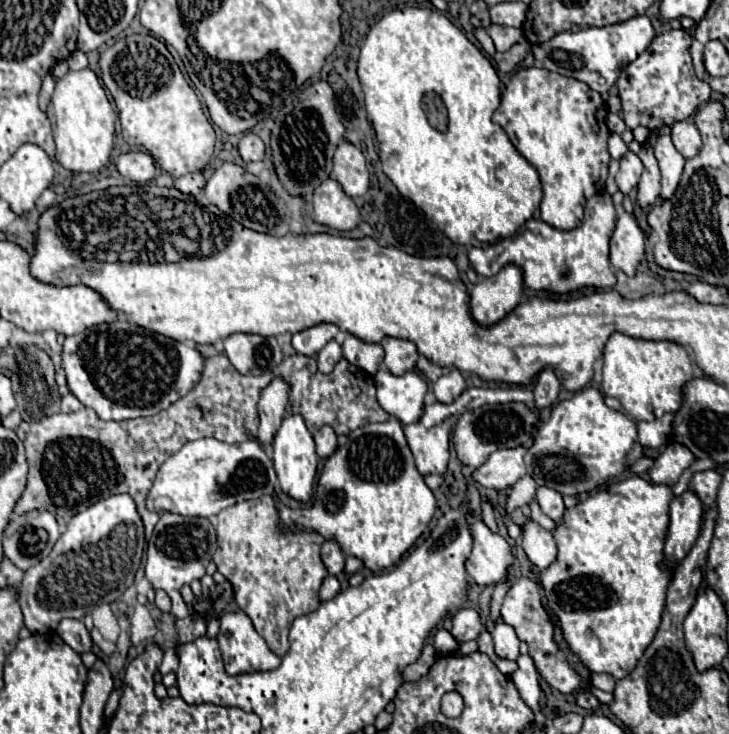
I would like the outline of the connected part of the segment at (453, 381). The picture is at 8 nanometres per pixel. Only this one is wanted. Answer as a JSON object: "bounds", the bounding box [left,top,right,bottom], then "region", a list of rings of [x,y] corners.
{"bounds":[434,369,466,403],"region":[[[452,369],[448,375],[442,375],[436,383],[434,383],[434,395],[438,401],[442,403],[452,403],[464,389],[466,389],[466,381],[460,375],[458,369]]]}

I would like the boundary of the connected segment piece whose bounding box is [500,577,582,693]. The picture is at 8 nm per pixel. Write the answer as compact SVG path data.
M528 577L516 579L514 585L508 589L508 593L504 597L500 615L502 615L504 623L508 623L510 627L514 627L518 639L528 643L528 655L534 659L534 665L536 665L540 677L550 687L558 689L560 693L574 693L576 689L582 687L580 677L568 667L568 663L564 659L564 653L554 643L554 625L552 625L552 621L548 619L548 613L542 607L538 585L534 581L530 581Z

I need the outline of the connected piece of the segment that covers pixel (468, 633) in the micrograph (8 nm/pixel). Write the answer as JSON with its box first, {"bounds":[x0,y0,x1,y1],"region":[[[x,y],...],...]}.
{"bounds":[452,609,482,643],"region":[[[458,609],[454,615],[454,623],[452,623],[452,635],[458,643],[466,643],[470,639],[476,639],[482,631],[482,621],[478,617],[478,611],[474,609]]]}

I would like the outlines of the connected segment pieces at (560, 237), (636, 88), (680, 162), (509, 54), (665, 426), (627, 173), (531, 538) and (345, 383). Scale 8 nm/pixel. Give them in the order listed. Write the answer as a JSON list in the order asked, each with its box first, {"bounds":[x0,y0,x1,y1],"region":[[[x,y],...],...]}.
[{"bounds":[468,191,616,295],"region":[[[602,191],[588,199],[584,207],[584,221],[570,231],[558,231],[540,219],[526,221],[512,237],[506,237],[490,247],[472,247],[468,251],[470,265],[482,277],[496,275],[504,265],[516,265],[522,269],[524,285],[532,291],[548,291],[566,295],[582,287],[608,289],[616,285],[616,275],[608,259],[608,241],[614,231],[616,213],[612,197]]]},{"bounds":[616,29,712,129],"region":[[[672,29],[656,35],[648,49],[638,55],[636,61],[624,67],[616,85],[622,99],[624,123],[636,123],[648,129],[688,119],[702,103],[710,99],[712,93],[710,85],[696,77],[690,57],[690,35],[684,29]]]},{"bounds":[654,135,684,199],"region":[[[656,135],[654,155],[662,171],[662,199],[668,199],[678,187],[684,169],[684,157],[676,151],[670,135]]]},{"bounds":[494,43,530,73],"region":[[[518,43],[514,45],[512,49],[508,49],[506,53],[496,53],[494,59],[496,59],[496,65],[502,73],[512,73],[520,67],[520,63],[524,61],[524,57],[530,53],[530,45],[526,43]]]},{"bounds":[636,413,674,449],"region":[[[664,413],[662,417],[658,417],[654,421],[636,421],[640,445],[658,449],[664,443],[668,443],[672,437],[672,419],[674,419],[672,413]]]},{"bounds":[616,153,642,195],"region":[[[626,153],[622,159],[620,159],[620,169],[618,169],[618,175],[616,175],[616,183],[618,183],[618,189],[628,195],[636,183],[640,181],[640,175],[642,175],[642,161],[634,155],[634,153]]]},{"bounds":[522,519,556,569],"region":[[[532,519],[522,525],[522,549],[538,569],[548,567],[548,563],[556,559],[556,543],[552,533]]]},{"bounds":[286,355,390,435],"region":[[[294,355],[292,371],[286,371],[286,381],[290,383],[290,409],[292,413],[300,413],[304,417],[310,433],[316,433],[320,427],[330,425],[336,435],[348,435],[356,427],[364,427],[376,421],[388,421],[390,417],[376,401],[372,375],[352,365],[344,357],[336,363],[330,375],[320,375],[314,357]]]}]

